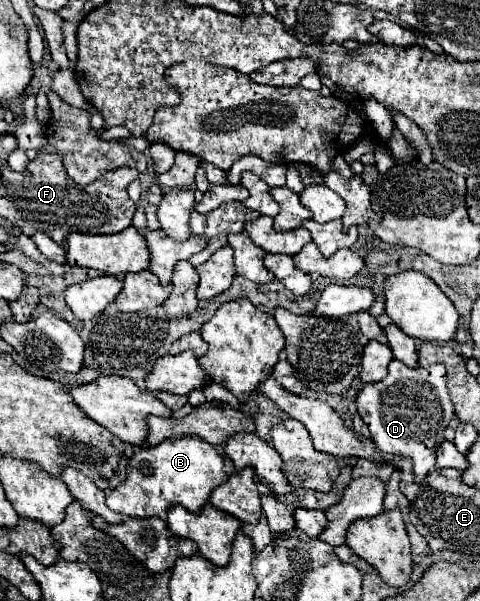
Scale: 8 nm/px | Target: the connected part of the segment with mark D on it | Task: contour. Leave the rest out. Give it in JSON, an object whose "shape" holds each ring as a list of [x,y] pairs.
{"shape":[[[401,361],[389,363],[389,375],[377,383],[367,383],[359,389],[357,411],[371,431],[375,445],[393,455],[413,459],[415,481],[421,481],[435,469],[437,447],[443,443],[443,431],[453,419],[453,403],[445,387],[445,367],[441,363],[429,367],[407,367]]]}

